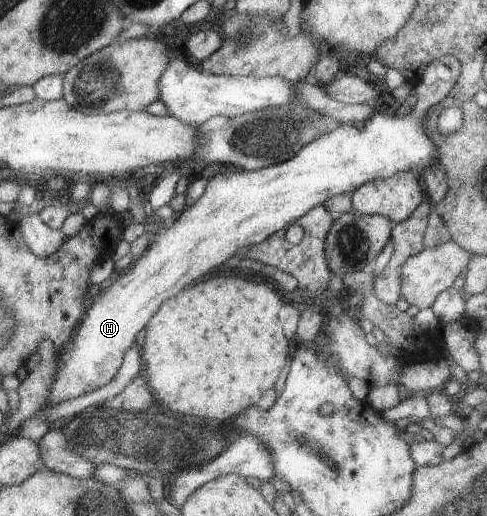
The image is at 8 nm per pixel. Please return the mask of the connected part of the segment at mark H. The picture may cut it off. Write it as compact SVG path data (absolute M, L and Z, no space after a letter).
M444 55L438 58L432 59L430 63L428 63L422 71L419 81L414 84L412 90L415 91L416 103L414 109L410 111L408 115L400 116L400 117L389 117L387 115L381 114L372 114L366 121L362 121L356 124L340 124L339 127L336 129L328 132L322 133L318 138L315 138L312 142L305 144L300 151L298 151L292 158L288 160L282 161L281 163L270 165L269 167L262 167L253 171L241 171L241 172L232 172L226 171L224 174L216 174L212 180L207 180L204 194L188 207L185 207L184 210L180 211L180 215L178 218L173 220L172 225L169 228L160 227L154 235L154 242L148 245L143 253L135 258L132 262L133 267L127 267L123 269L118 277L111 282L108 287L103 288L96 296L93 298L92 305L90 308L87 309L86 314L84 317L81 318L78 325L74 328L74 333L71 336L71 339L64 343L62 348L59 350L59 354L56 354L55 360L55 369L53 372L53 379L49 386L49 393L45 402L44 408L38 412L34 412L34 414L26 417L23 421L19 422L17 426L16 433L19 437L30 439L33 441L38 441L41 436L44 436L50 429L56 427L58 423L53 424L52 422L46 420L44 418L42 411L49 406L54 406L54 404L60 404L60 402L64 402L65 400L70 400L70 398L76 398L85 392L92 392L92 390L96 390L105 384L108 384L114 375L116 374L116 370L120 368L120 364L122 364L122 355L134 342L139 342L141 333L144 330L145 326L147 325L148 320L152 314L157 311L157 308L164 302L164 299L170 298L174 296L177 292L180 292L184 287L188 287L189 284L192 284L196 278L201 278L204 274L208 274L212 268L216 268L216 266L220 266L220 264L224 264L224 260L228 260L230 256L234 256L236 254L236 250L238 248L242 248L242 246L250 246L254 244L261 243L265 238L268 238L268 235L271 235L273 232L277 230L284 229L291 224L293 220L296 220L298 217L301 217L305 212L308 212L311 208L314 208L316 205L322 204L327 198L330 198L334 195L344 194L344 195L351 195L356 187L359 187L361 184L365 182L374 180L374 179L385 179L396 172L400 171L410 171L416 175L419 175L423 168L426 168L428 165L431 165L436 159L435 153L435 145L425 132L424 128L424 118L428 113L428 109L432 106L440 102L445 96L450 92L450 89L454 84L456 84L456 79L459 77L461 71L460 63L455 56L452 55Z

